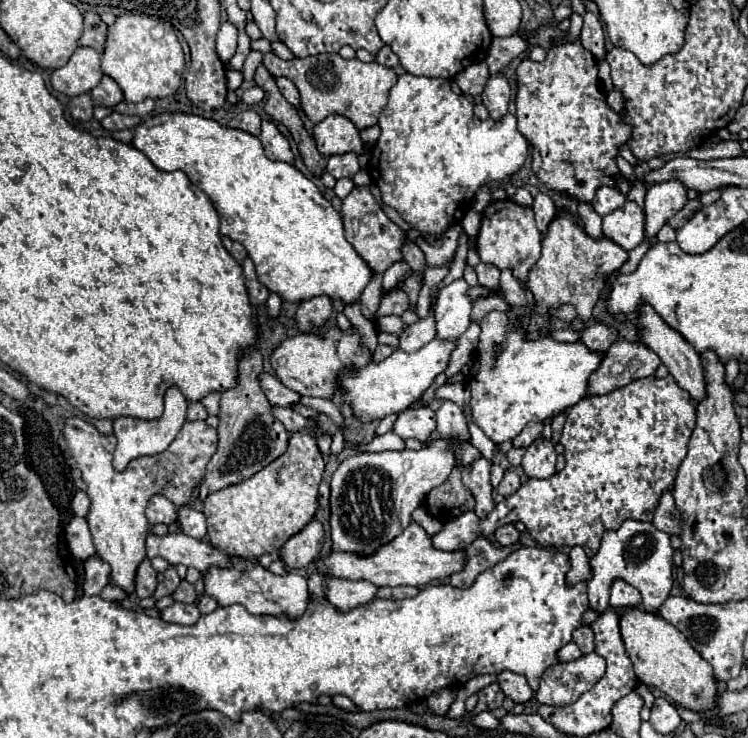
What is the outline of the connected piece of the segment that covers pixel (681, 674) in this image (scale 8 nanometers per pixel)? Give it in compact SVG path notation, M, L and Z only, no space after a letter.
M628 606L620 616L620 634L640 682L658 688L664 696L678 702L682 708L702 712L708 720L718 720L718 716L712 714L718 696L712 666L690 646L686 636L676 626L658 614Z

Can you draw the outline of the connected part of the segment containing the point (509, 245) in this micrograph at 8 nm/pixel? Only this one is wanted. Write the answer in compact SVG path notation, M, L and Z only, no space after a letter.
M498 200L498 202L492 202L482 212L482 226L478 232L476 248L482 262L494 264L500 270L512 268L514 276L520 282L526 282L530 268L540 258L540 240L542 240L542 234L536 228L532 208L518 206L514 200Z

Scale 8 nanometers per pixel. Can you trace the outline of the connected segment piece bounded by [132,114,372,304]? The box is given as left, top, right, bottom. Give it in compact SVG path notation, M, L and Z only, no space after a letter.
M158 114L146 118L134 128L134 132L136 142L132 140L132 146L144 152L158 170L182 170L188 174L192 184L208 194L220 214L220 234L244 244L256 266L258 280L270 292L278 294L286 302L304 302L314 296L328 296L330 300L342 300L344 304L360 300L362 290L372 280L372 270L344 238L342 216L300 170L288 162L268 160L256 136L224 128L214 120L194 114Z

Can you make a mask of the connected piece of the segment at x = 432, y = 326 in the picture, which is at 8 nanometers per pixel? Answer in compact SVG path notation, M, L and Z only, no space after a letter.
M432 314L424 320L418 320L416 324L408 326L402 334L400 334L400 344L398 350L404 352L414 352L420 350L422 346L426 346L430 340L436 338L436 322L432 318Z

